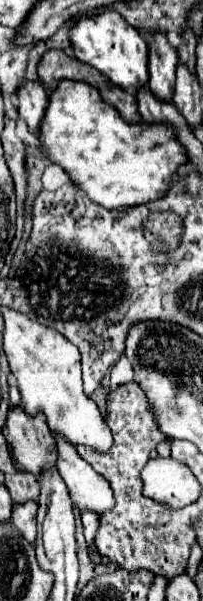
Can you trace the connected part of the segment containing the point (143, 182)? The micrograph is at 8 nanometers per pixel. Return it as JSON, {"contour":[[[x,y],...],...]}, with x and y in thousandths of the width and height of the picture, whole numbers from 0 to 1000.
{"contour":[[[113,135],[84,148],[84,165],[94,195],[133,201],[153,221],[182,221],[212,258],[300,275],[360,308],[498,344],[576,348],[773,331],[823,318],[833,295],[921,268],[842,211],[724,211],[724,205],[626,208],[586,185],[517,171],[488,151],[429,138],[291,135],[241,155],[232,175],[232,151],[202,135]]]}

